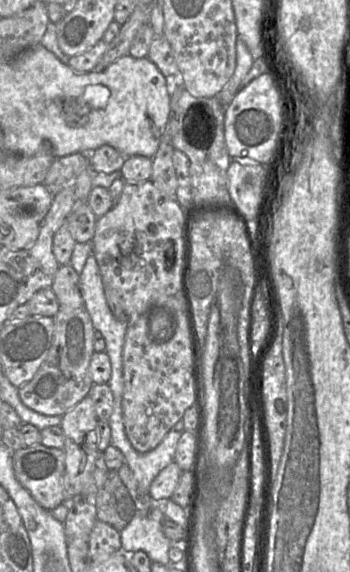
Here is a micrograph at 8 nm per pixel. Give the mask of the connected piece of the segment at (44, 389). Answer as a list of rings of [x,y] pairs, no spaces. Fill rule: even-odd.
[[[60,308],[54,317],[51,347],[34,377],[18,388],[21,401],[30,409],[49,416],[63,416],[77,405],[94,384],[89,363],[94,353],[94,327],[85,308]]]

